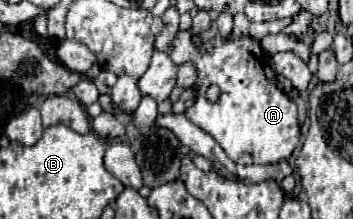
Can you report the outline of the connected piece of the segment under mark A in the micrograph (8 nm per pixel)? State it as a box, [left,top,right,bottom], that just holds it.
[169,29,301,165]

